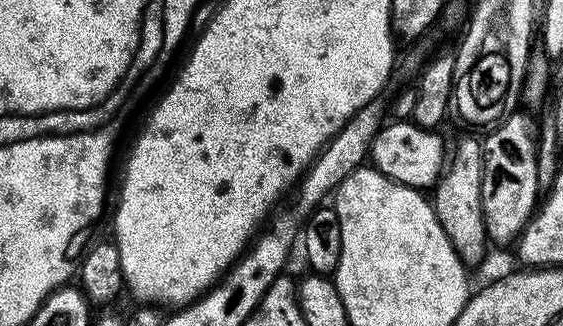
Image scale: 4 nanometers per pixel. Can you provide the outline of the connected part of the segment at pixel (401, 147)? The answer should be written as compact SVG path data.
M412 121L387 122L372 142L369 156L373 166L392 181L405 187L430 189L442 178L444 164L448 159L448 147L434 129L418 127Z

